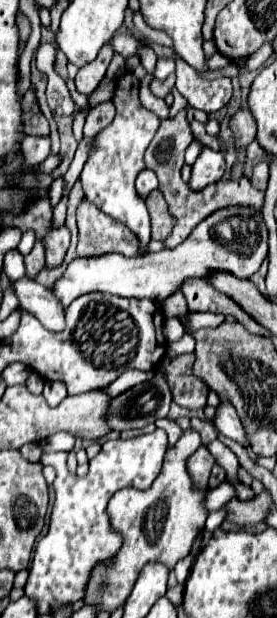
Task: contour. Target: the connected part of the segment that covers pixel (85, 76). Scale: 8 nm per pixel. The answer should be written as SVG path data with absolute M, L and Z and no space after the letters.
M105 44L101 48L99 56L93 62L85 64L83 68L79 68L79 72L75 76L75 86L77 86L77 90L81 94L89 96L99 86L99 82L103 80L103 76L107 72L107 66L109 66L111 58L113 58L113 46L111 44Z

